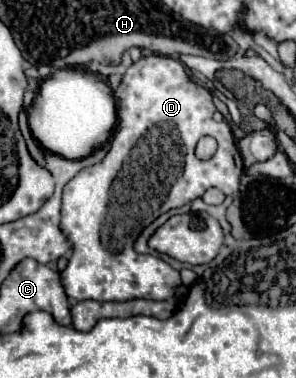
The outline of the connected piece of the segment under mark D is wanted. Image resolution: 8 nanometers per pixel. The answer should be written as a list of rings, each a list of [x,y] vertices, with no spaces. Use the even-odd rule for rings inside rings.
[[[145,55],[135,61],[121,79],[121,85],[115,89],[117,99],[117,115],[119,129],[111,141],[111,149],[107,157],[91,167],[85,167],[77,177],[73,177],[63,189],[63,209],[61,209],[61,229],[67,239],[73,243],[73,253],[67,269],[61,273],[63,285],[69,297],[83,301],[129,301],[129,299],[153,299],[167,301],[173,299],[175,289],[181,285],[181,275],[177,269],[165,263],[160,257],[139,254],[133,249],[133,243],[141,229],[145,229],[151,221],[163,215],[169,209],[191,203],[201,197],[209,187],[221,189],[225,195],[235,195],[239,191],[239,179],[243,175],[241,153],[235,145],[229,123],[217,123],[213,113],[217,111],[213,105],[211,93],[193,83],[181,61],[165,55]],[[149,131],[155,131],[155,139],[141,139]],[[211,135],[217,139],[219,149],[213,159],[197,161],[195,145],[201,137]],[[139,141],[145,143],[147,151],[137,151]]]

